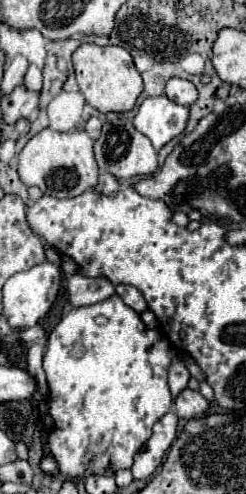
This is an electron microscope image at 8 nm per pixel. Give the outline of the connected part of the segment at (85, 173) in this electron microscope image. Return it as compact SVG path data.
M53 129L39 131L19 153L19 177L27 187L37 185L45 195L57 199L77 197L87 189L93 189L99 177L99 169L93 157L93 139L83 129L67 133L59 133Z

